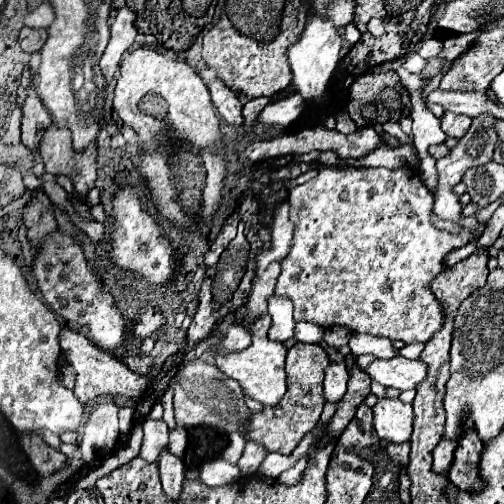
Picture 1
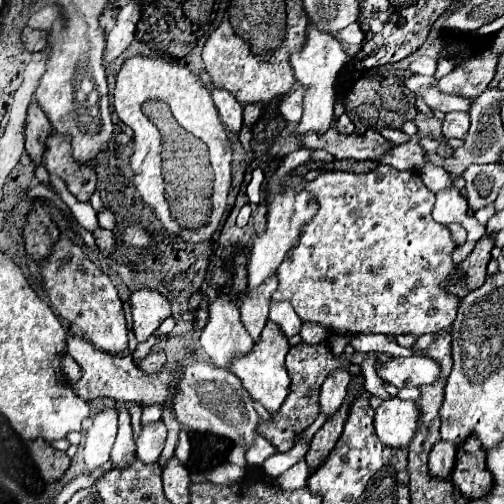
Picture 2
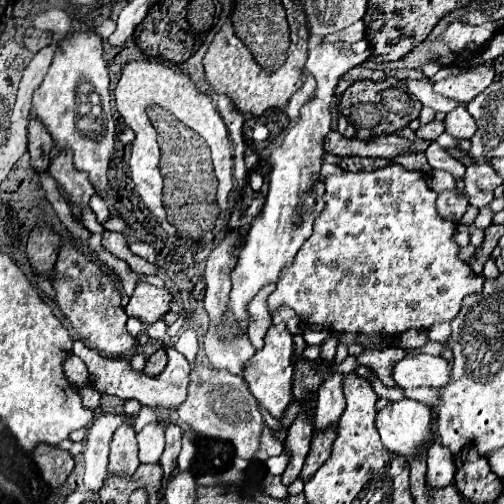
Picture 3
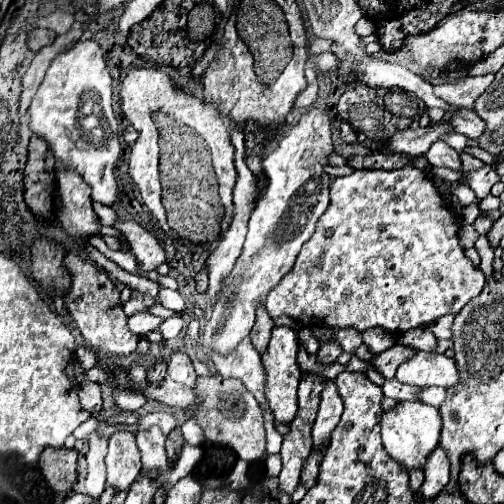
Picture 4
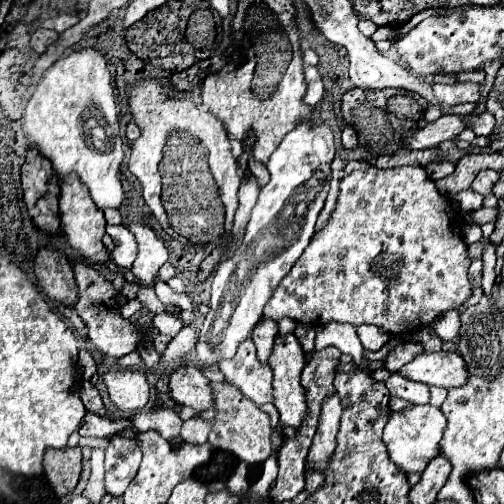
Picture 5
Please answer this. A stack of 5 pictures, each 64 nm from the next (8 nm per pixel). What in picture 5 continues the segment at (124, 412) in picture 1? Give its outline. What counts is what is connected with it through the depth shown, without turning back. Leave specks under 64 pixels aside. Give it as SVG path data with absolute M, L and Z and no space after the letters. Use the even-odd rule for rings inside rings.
M112 436L106 448L106 492L122 496L138 472L140 460L142 452L134 438Z

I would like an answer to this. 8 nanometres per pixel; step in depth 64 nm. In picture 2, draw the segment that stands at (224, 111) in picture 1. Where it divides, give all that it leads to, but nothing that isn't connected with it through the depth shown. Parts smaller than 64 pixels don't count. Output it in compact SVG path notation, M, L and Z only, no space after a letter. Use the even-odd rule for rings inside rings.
M212 88L212 100L218 108L222 124L232 132L240 132L240 128L242 128L242 104L224 88Z

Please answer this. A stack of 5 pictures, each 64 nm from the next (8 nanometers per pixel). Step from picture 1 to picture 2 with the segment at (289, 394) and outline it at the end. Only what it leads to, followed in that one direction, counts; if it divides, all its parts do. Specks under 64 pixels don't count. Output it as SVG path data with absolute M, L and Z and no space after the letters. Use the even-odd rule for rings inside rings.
M300 342L298 346L292 346L288 356L286 356L286 370L288 370L288 376L290 376L290 392L284 400L284 404L280 406L278 412L272 414L270 420L260 420L258 422L258 434L264 436L270 444L276 446L278 452L288 452L294 442L296 442L296 436L300 436L314 420L316 416L320 414L320 387L324 378L328 376L328 372L336 370L344 366L342 360L336 360L334 354L324 346L324 344L304 344Z

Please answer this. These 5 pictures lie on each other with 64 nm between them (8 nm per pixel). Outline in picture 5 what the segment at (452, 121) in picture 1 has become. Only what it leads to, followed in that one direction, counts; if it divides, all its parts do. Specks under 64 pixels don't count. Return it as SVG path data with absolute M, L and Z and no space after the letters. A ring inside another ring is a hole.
M482 112L482 114L468 114L468 116L464 116L464 124L476 136L488 136L488 132L492 132L494 120L492 120L492 116L488 116L488 112Z

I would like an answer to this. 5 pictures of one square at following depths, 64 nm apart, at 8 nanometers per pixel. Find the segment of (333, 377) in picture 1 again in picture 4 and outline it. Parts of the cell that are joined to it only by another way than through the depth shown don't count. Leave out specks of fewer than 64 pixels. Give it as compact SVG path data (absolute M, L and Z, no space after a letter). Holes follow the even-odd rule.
M328 380L324 392L320 394L320 408L314 420L314 450L320 450L330 440L332 428L336 428L336 424L340 422L342 410L344 410L344 402L338 394L336 382Z

